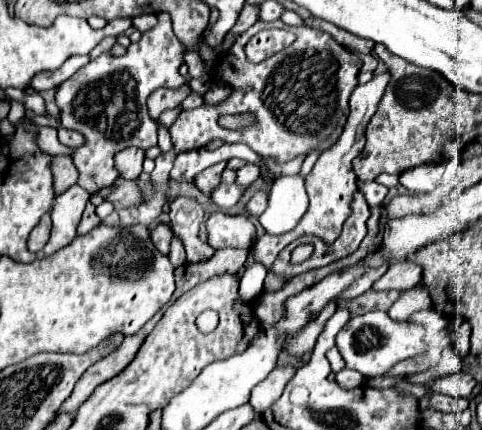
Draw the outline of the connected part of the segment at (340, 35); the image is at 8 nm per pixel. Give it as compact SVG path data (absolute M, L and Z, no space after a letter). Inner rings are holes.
M307 17L307 19L305 19L305 25L329 33L331 37L335 37L335 41L337 41L339 45L343 45L343 47L347 47L347 49L351 49L351 51L357 51L357 53L371 53L371 49L373 49L373 45L375 45L373 41L359 39L359 37L347 33L345 29L339 29L339 27L331 25L331 23L323 21L323 19L317 19L317 17Z

